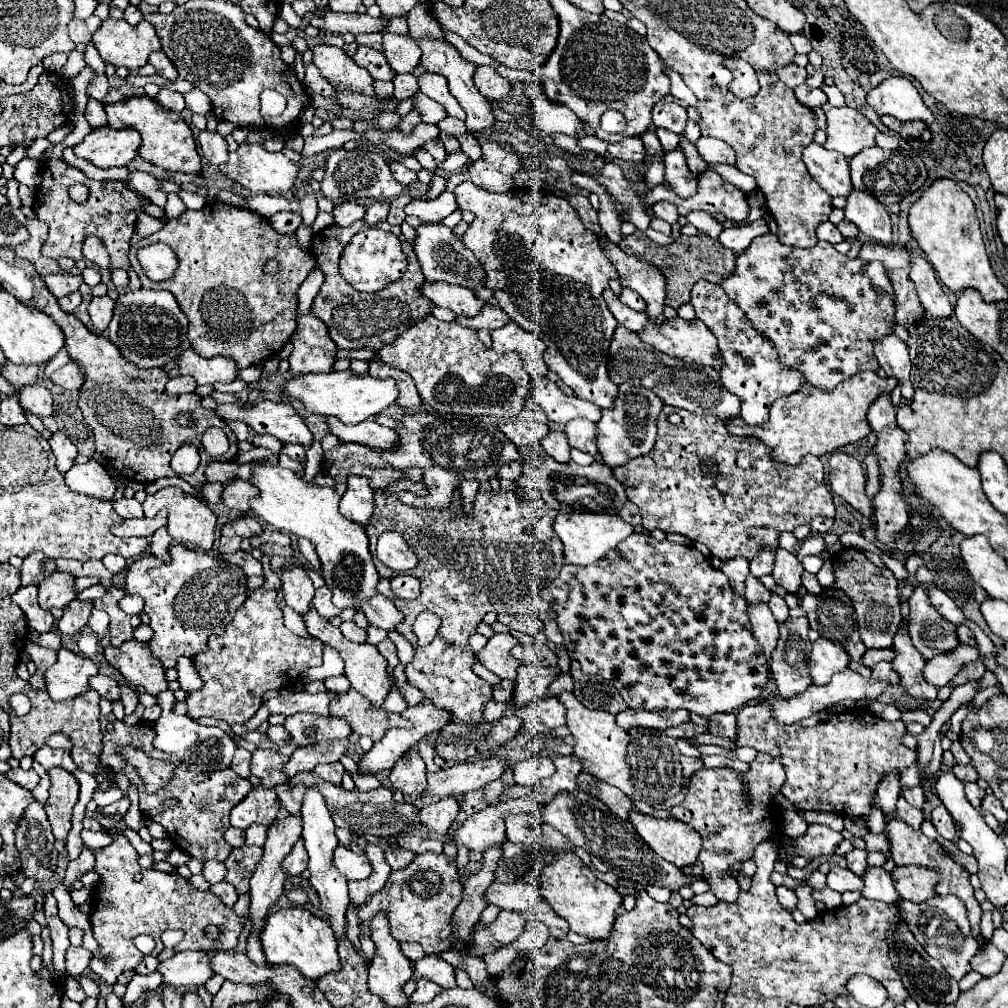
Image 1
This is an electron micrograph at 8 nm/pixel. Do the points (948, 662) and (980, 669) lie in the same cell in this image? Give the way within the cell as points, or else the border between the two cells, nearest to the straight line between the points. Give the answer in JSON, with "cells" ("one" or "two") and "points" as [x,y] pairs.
{"cells":"two","points":[[949,684],[951,680],[961,671],[961,669],[964,668],[964,666],[967,666],[970,662],[975,662],[980,659]]}

